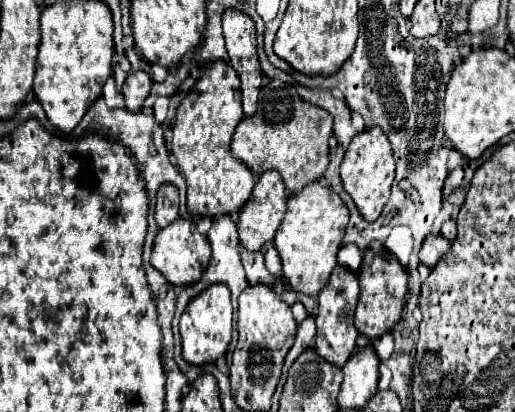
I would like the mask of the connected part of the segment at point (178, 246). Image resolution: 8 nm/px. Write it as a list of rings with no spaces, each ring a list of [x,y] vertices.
[[[178,218],[174,224],[162,228],[154,240],[150,264],[172,284],[172,286],[190,286],[202,278],[210,260],[210,244],[208,238],[196,230],[192,220]]]

